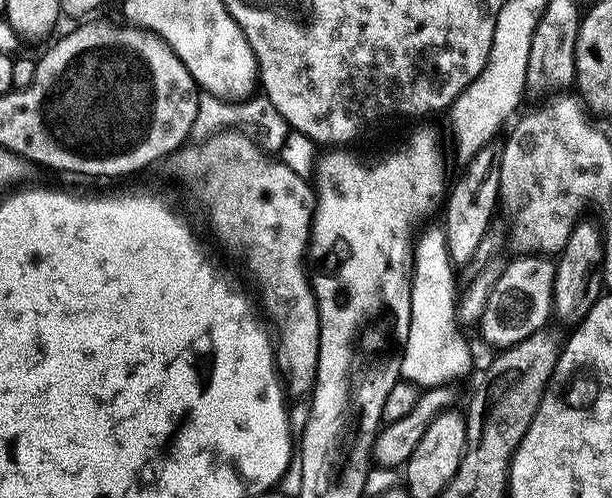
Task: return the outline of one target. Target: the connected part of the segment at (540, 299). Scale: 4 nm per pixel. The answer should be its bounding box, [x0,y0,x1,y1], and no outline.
[480,256,555,348]

